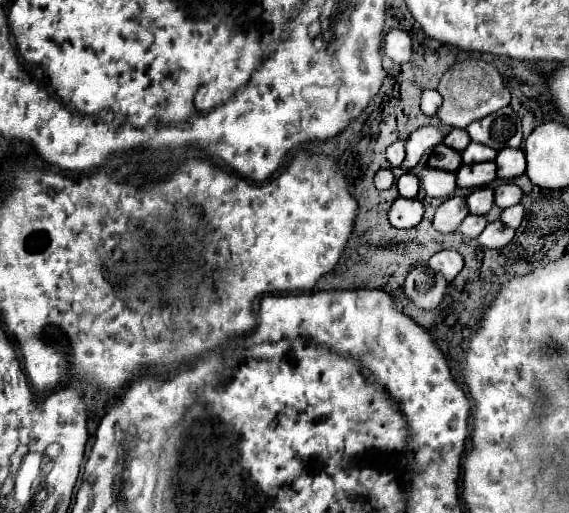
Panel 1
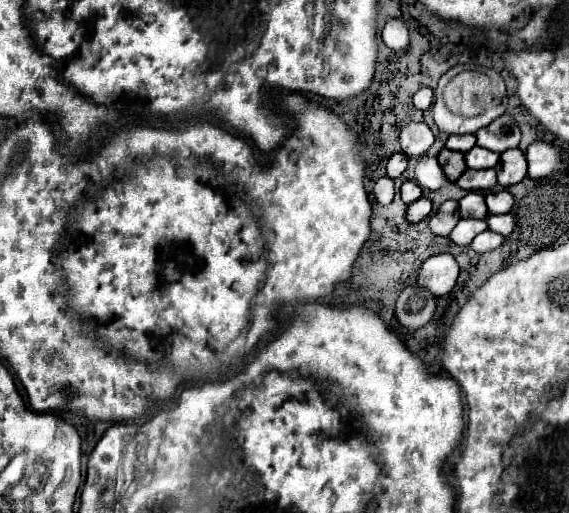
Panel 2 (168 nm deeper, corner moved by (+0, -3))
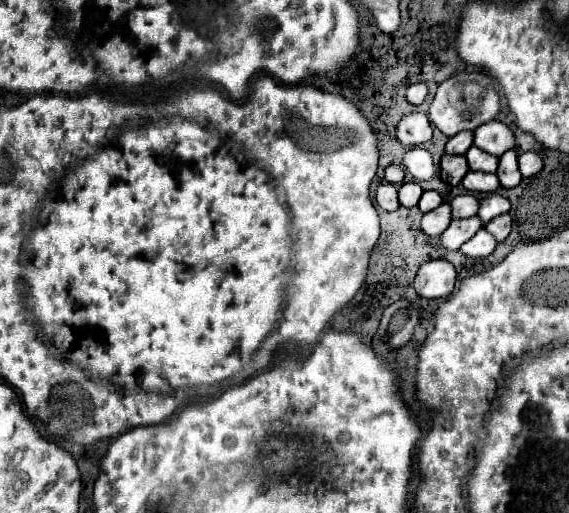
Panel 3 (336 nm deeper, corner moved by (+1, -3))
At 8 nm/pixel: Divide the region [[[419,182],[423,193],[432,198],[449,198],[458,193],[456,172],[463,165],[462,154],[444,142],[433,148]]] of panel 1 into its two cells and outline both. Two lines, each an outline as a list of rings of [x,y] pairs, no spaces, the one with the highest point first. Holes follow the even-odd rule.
[[[444,142],[433,148],[432,155],[429,158],[427,166],[451,171],[451,173],[456,173],[463,165],[461,152],[451,149]]]
[[[424,167],[419,182],[423,193],[432,198],[449,198],[459,191],[456,174],[443,169]]]

